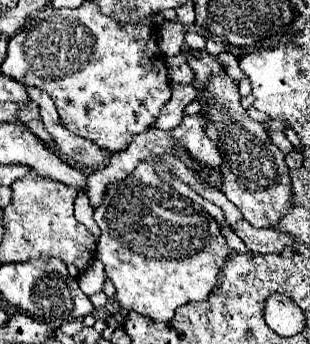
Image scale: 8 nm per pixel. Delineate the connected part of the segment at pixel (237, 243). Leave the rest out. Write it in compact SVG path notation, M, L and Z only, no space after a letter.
M221 226L221 232L223 232L223 236L225 236L225 240L227 240L227 246L233 250L233 252L239 252L239 254L245 254L245 252L249 252L247 248L245 248L245 244L243 244L243 240L229 228L229 226Z

